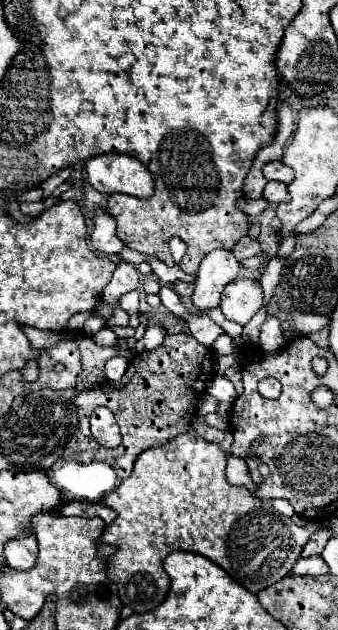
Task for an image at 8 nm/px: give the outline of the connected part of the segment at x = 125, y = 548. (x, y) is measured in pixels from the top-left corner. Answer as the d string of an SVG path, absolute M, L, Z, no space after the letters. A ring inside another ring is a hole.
M186 432L164 446L142 452L136 458L132 474L104 498L104 504L118 512L116 520L106 526L102 540L116 546L116 552L110 556L108 578L118 586L122 604L130 606L134 612L148 612L160 606L170 590L164 558L176 550L188 550L210 558L252 594L258 594L292 572L292 566L300 558L312 534L320 530L320 524L308 522L306 526L296 526L290 518L278 514L270 500L254 498L244 486L230 486L224 470L226 454L220 450L220 446L204 440L196 432Z

